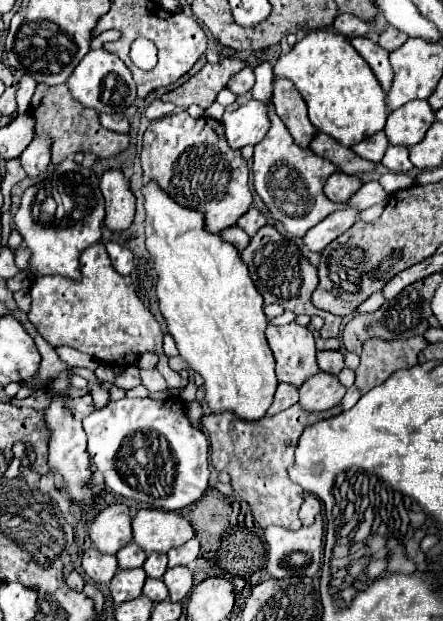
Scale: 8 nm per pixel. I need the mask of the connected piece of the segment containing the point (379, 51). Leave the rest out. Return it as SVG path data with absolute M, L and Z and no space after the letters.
M366 37L364 39L352 39L352 45L366 59L366 63L372 67L378 83L382 85L384 93L388 95L388 91L392 87L392 77L394 77L390 61L388 61L388 51L384 51L378 43L372 43Z

